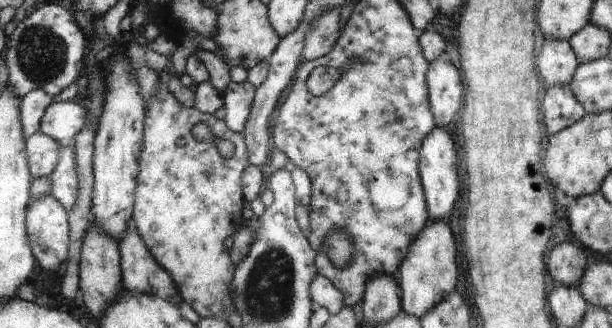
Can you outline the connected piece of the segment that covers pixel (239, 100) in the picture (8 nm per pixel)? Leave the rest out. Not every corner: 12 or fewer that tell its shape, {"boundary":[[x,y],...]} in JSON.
{"boundary":[[248,81],[229,82],[223,96],[224,122],[244,132],[255,90]]}

